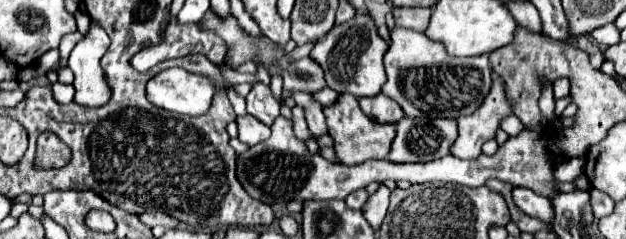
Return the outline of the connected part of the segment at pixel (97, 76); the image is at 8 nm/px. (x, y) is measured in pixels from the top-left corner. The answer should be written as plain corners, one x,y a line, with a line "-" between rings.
94,26
90,32
78,42
70,54
68,68
74,72
74,102
80,106
92,106
100,108
110,100
110,86
106,82
104,70
100,68
100,58
108,50
110,38
108,34
100,28

